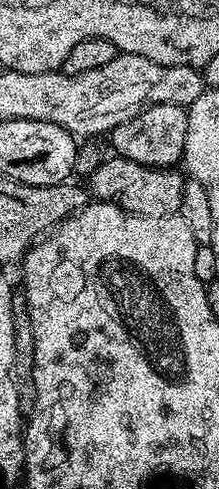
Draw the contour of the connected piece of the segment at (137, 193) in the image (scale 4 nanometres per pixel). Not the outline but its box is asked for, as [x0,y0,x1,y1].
[88,155,184,219]

